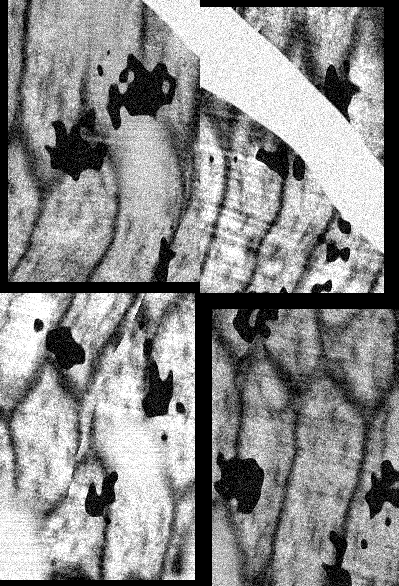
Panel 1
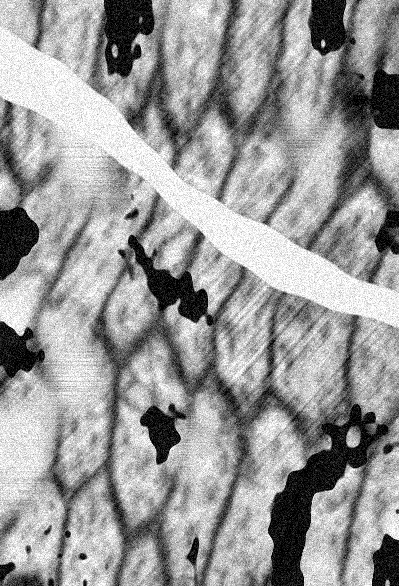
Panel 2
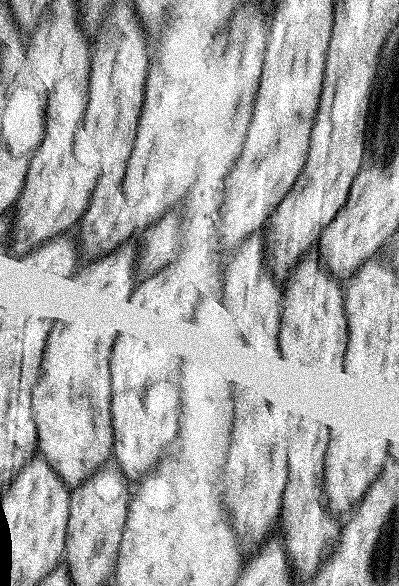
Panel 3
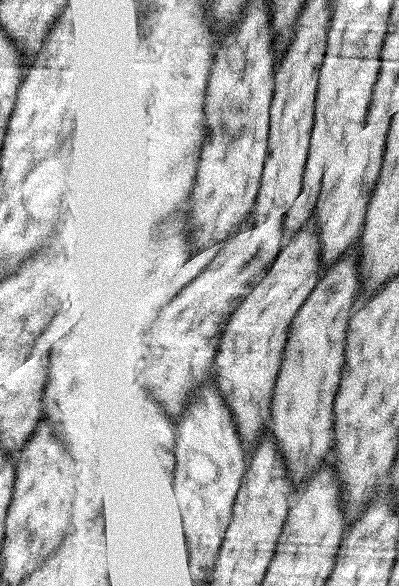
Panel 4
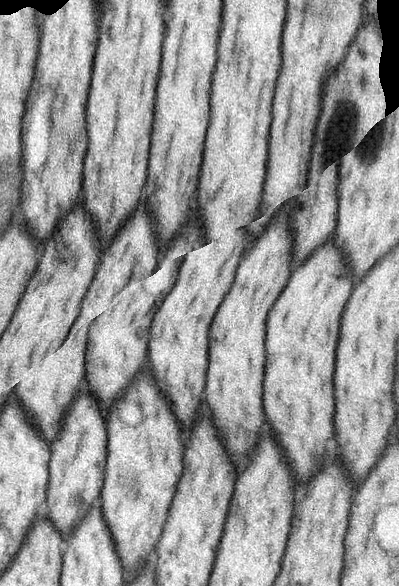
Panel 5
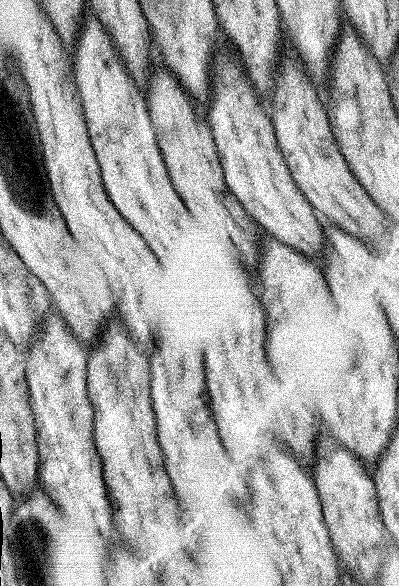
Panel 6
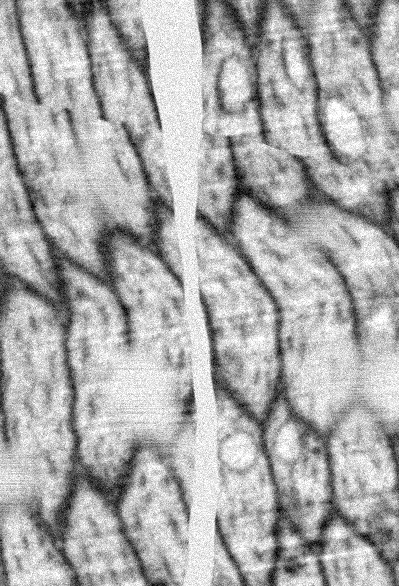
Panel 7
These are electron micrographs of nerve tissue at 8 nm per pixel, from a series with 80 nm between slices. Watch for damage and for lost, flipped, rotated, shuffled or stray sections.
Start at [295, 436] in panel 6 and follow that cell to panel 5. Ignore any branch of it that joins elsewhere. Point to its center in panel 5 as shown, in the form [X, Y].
[116, 348]

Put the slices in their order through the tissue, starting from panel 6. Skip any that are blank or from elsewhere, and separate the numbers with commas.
6, 3, 7, 4, 5, 2, 1

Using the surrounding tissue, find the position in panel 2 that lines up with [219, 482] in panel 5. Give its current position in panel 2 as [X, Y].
[224, 471]

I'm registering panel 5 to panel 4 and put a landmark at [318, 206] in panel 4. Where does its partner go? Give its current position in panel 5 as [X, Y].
[194, 236]

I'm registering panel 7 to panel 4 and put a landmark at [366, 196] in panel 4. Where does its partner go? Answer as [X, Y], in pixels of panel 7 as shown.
[30, 177]

